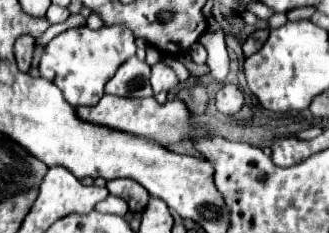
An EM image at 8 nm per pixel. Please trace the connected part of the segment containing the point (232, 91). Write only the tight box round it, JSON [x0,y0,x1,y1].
[215,85,243,115]

